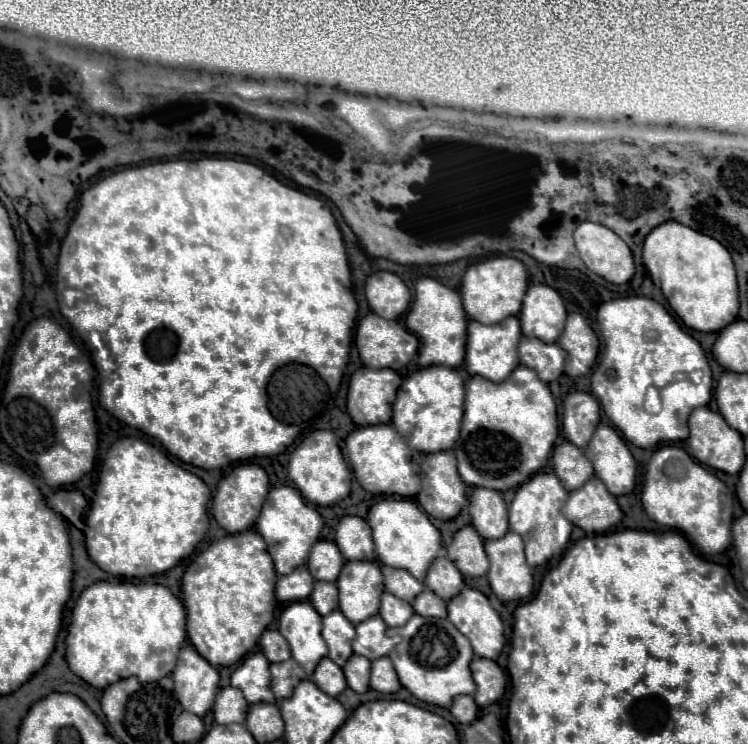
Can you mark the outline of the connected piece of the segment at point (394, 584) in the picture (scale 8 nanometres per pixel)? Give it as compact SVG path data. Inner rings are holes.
M382 566L382 574L384 574L386 592L390 592L406 602L412 602L412 598L416 598L424 590L424 584L420 580L416 580L408 570Z

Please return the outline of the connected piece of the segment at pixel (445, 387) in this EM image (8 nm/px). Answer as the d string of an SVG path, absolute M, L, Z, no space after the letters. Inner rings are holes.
M428 366L410 374L398 388L392 406L392 424L406 442L420 452L450 450L458 440L464 410L464 382L460 374L448 366Z

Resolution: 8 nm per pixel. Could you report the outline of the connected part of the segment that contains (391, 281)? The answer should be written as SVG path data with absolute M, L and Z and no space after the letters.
M374 272L366 278L364 286L366 300L370 308L388 320L396 320L410 306L408 286L392 272Z

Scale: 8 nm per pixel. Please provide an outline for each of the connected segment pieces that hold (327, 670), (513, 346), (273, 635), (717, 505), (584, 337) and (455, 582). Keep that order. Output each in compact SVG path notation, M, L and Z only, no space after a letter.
M322 658L322 662L316 666L312 674L312 682L330 696L338 696L346 688L346 678L342 668L334 664L330 658Z
M510 316L498 324L486 326L476 320L468 322L468 342L466 342L466 370L474 376L482 376L492 382L502 382L518 366L518 340L520 340L520 322L516 316Z
M266 630L258 644L260 644L260 650L266 654L266 658L270 662L284 662L284 660L290 658L288 642L276 630Z
M664 446L654 452L648 462L646 482L643 484L642 506L646 514L662 524L678 528L688 540L692 540L704 554L724 552L730 538L732 524L732 494L722 480L718 480L710 470L692 460L678 446Z
M570 314L566 328L558 338L558 344L566 350L566 374L584 376L590 372L598 358L598 338L580 314Z
M440 556L430 564L424 584L442 600L450 600L464 588L464 578L446 556Z

